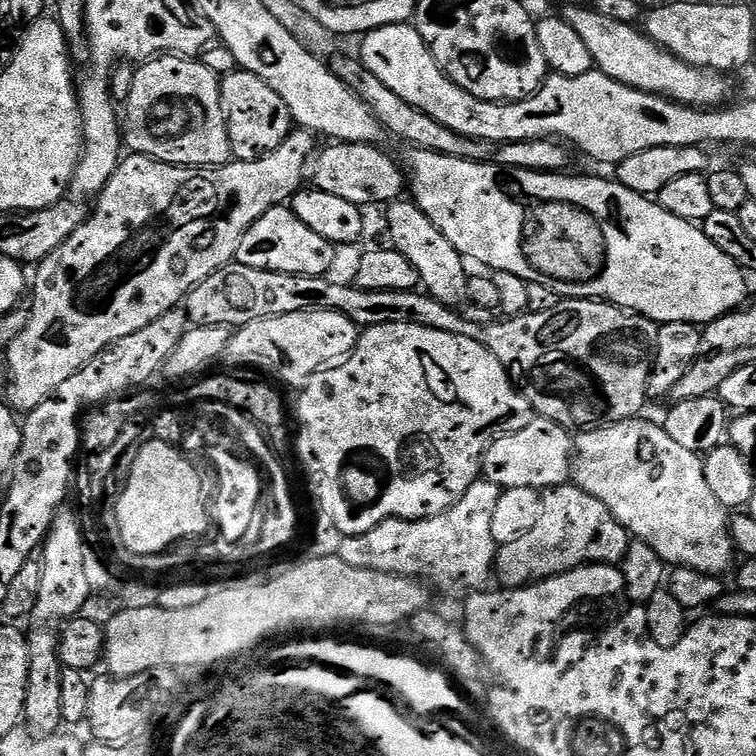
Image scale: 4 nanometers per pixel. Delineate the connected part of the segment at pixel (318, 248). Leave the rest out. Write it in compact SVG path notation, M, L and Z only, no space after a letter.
M281 206L266 210L266 214L262 214L262 218L254 221L250 230L242 234L242 242L236 251L235 263L242 266L254 266L254 270L270 270L278 274L327 277L331 273L328 271L336 264L336 252L338 252L337 245L326 242L326 238L310 230L310 226L306 226L306 222L302 222L302 218L298 218L298 214L294 214L291 207Z

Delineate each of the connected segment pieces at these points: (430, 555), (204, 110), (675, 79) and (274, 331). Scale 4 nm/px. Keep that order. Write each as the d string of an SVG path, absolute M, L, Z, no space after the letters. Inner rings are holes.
M481 478L473 482L470 490L466 490L466 494L462 494L462 498L442 514L425 520L387 520L374 526L374 530L366 530L366 534L345 536L340 547L340 560L346 562L346 566L358 566L358 570L378 570L395 576L419 578L429 585L437 584L452 596L483 592L489 587L488 579L494 576L498 545L490 529L501 491L494 482Z
M160 54L155 58L141 63L135 69L136 77L134 78L133 89L130 93L129 100L122 112L122 140L125 145L128 144L133 153L138 156L149 156L152 160L161 160L164 164L179 164L186 168L218 168L221 164L227 164L233 159L230 138L228 137L228 127L224 117L224 107L220 97L221 77L210 71L207 66L196 58L186 56L177 56L175 54Z
M592 6L564 8L562 18L574 26L574 30L582 37L582 42L586 42L593 65L626 86L664 96L678 104L688 104L691 108L711 110L729 99L727 75L709 68L699 68L678 58L673 52L658 47L639 27L614 22L614 18L598 14Z
M310 310L298 314L282 314L274 318L258 318L258 322L250 322L246 326L235 329L226 346L223 359L232 364L241 364L244 368L257 368L265 377L279 382L281 385L289 384L295 390L303 389L311 376L317 372L323 372L325 368L335 365L337 362L349 356L360 340L361 329L346 314L331 312L330 310Z

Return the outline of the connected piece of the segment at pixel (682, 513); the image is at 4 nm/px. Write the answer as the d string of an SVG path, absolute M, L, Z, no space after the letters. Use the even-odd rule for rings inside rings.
M633 418L581 431L574 440L572 480L577 488L598 498L598 502L602 502L635 539L654 549L665 565L724 574L728 567L733 567L732 559L738 556L732 543L729 509L724 508L710 491L703 459L674 442L659 423L651 424L644 419Z

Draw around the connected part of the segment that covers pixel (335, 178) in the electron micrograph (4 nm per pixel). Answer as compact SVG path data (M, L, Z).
M332 142L329 148L321 147L314 163L310 168L310 180L318 190L326 190L326 194L334 194L338 198L346 198L346 202L354 202L361 206L367 204L381 204L387 206L393 200L401 199L406 192L406 172L396 165L396 160L388 152L383 152L383 147L375 144L346 144Z

